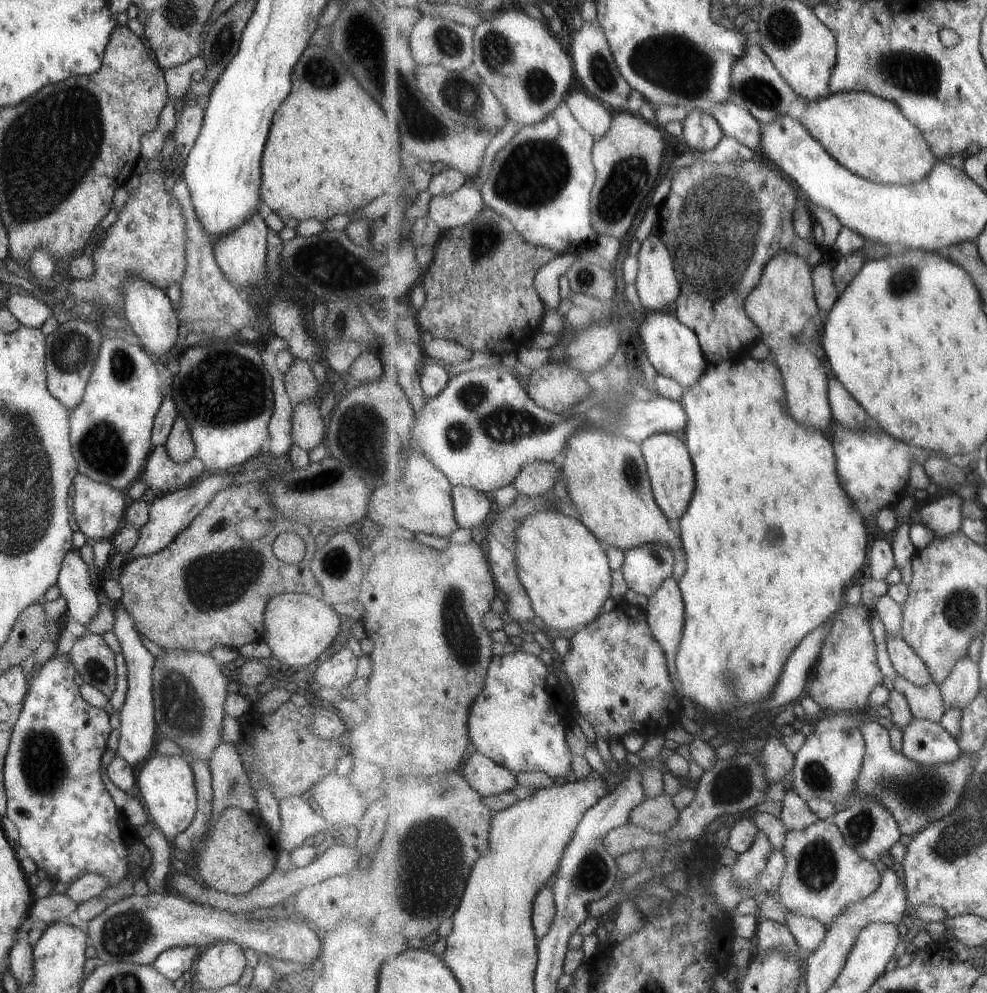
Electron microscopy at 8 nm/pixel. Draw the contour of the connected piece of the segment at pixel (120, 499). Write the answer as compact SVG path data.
M79 473L73 477L72 485L70 514L76 520L78 530L90 543L103 539L111 541L111 538L115 536L115 528L119 526L119 520L124 518L124 510L127 506L123 495L125 490L111 488Z

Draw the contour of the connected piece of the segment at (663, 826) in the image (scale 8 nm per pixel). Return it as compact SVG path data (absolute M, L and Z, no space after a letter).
M663 794L654 799L645 799L629 813L629 823L646 830L648 833L662 833L675 821L680 812L673 806L671 795Z

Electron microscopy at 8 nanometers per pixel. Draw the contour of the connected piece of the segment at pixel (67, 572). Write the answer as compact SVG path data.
M71 548L65 553L55 585L59 588L60 595L65 598L65 611L69 620L86 627L95 616L100 603L89 582L87 565L77 548Z

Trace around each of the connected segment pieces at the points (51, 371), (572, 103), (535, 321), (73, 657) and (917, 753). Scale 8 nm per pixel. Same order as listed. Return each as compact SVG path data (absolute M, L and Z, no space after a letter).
M75 318L63 323L44 336L44 365L46 372L46 389L65 408L75 408L84 393L98 348L101 342L99 326L89 320L86 322Z
M583 92L570 93L565 102L576 119L596 139L603 138L613 126L613 116L609 109L604 104L599 104L593 96L589 97Z
M485 205L481 214L469 224L449 229L435 246L434 261L424 270L423 284L426 303L415 315L406 315L410 328L427 331L435 338L455 341L471 352L489 351L519 353L525 343L540 332L547 311L537 292L534 280L538 270L558 257L554 250L532 245L522 238L516 226Z
M86 633L82 638L76 638L67 656L82 682L109 698L115 688L114 653L101 635Z
M917 718L902 733L902 751L925 766L950 763L963 754L957 739L943 726Z

